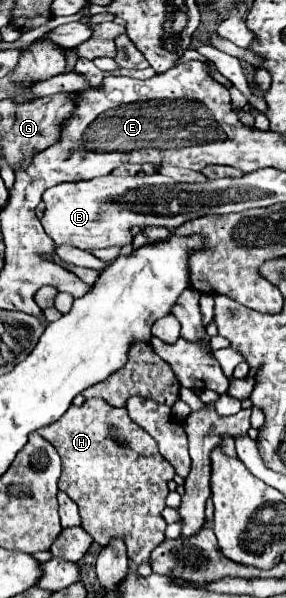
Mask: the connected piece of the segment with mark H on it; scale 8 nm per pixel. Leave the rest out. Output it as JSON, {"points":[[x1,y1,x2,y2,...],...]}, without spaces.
{"points":[[100,397,86,399,80,407,70,407,58,421,38,429,38,433,50,441,62,457,62,477,58,487,76,501,82,517,82,529,90,533,94,541,106,545,112,537,122,537,128,549,128,557,140,565,150,559,150,551,164,539,166,521,162,511,166,509,168,481,174,479,174,467,160,455,158,443,134,421,124,407,106,405]]}

